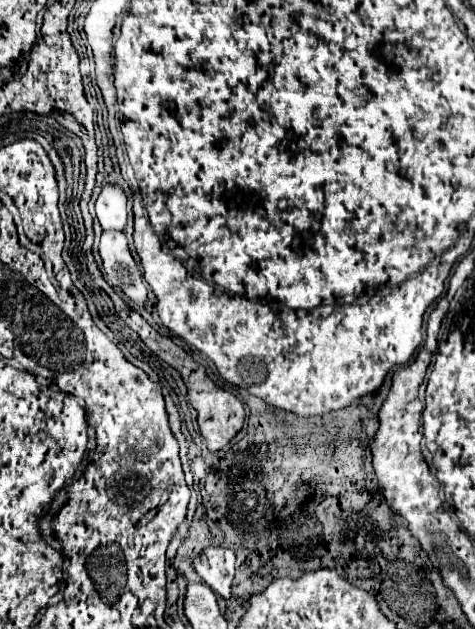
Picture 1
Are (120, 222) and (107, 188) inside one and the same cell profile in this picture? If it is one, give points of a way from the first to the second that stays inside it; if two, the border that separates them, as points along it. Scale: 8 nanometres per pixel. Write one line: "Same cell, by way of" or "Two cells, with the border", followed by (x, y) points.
Same cell, by way of (112, 207)

